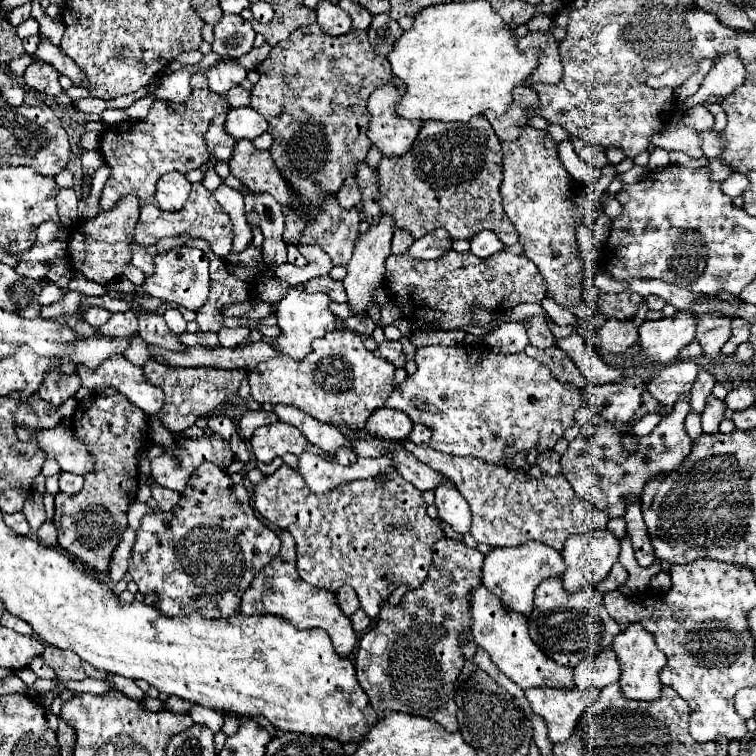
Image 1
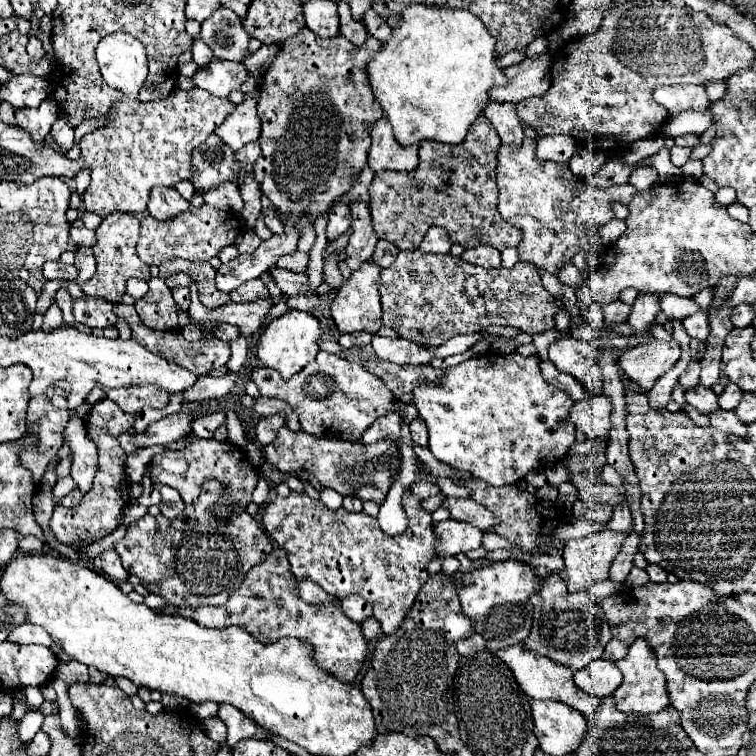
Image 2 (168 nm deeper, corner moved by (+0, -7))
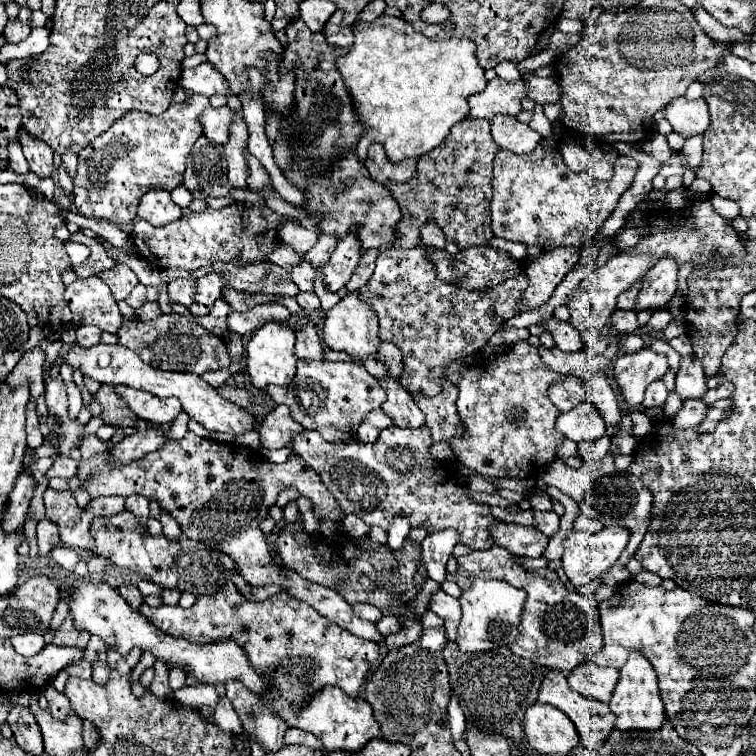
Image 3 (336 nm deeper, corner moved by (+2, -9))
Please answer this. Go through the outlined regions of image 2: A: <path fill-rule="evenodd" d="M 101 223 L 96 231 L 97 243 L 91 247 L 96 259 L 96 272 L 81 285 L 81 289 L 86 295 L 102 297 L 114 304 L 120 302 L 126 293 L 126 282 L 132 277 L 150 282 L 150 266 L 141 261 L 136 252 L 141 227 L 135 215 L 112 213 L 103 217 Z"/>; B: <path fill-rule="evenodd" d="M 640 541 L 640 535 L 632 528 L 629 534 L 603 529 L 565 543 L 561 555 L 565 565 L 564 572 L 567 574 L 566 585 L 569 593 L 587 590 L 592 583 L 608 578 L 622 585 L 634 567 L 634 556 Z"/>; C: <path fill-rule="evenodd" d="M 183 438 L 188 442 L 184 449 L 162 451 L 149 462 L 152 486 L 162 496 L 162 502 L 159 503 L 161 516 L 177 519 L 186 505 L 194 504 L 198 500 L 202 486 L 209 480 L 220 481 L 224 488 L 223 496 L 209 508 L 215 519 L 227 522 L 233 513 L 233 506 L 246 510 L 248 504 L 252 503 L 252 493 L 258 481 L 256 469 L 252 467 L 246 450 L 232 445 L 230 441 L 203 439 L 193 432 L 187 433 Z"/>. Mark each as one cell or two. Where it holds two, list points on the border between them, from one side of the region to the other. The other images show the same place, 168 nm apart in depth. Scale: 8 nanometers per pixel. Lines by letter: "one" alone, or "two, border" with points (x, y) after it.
A: one
B: two, border (627, 534), (619, 551), (611, 561), (608, 570), (609, 577)
C: two, border (154, 486), (156, 484), (171, 486), (185, 505)

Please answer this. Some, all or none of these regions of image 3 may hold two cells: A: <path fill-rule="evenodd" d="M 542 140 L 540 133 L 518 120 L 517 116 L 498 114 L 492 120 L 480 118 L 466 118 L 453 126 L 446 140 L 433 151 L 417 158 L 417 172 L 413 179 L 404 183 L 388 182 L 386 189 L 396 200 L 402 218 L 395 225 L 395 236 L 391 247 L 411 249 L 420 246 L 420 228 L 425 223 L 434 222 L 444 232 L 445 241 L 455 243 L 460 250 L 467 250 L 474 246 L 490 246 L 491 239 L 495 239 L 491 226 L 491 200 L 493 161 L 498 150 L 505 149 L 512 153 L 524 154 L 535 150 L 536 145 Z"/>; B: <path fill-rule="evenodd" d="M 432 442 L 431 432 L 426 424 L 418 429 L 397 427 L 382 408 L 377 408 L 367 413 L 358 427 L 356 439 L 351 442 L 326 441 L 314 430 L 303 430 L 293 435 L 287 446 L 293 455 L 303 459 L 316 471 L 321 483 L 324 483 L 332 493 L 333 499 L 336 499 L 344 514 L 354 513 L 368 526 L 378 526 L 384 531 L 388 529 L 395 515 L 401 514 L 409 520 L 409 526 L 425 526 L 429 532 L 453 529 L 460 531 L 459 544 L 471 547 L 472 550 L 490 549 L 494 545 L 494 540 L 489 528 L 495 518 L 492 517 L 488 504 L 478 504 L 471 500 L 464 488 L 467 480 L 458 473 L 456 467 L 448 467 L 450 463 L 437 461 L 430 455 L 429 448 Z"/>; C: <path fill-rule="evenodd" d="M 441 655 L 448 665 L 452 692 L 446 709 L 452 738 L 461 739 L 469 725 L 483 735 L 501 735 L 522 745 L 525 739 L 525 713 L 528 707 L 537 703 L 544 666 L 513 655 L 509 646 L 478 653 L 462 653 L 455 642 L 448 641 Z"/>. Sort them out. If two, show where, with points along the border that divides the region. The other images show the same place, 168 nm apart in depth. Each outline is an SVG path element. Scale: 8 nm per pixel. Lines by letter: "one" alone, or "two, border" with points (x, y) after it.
A: two, border (491, 120), (491, 137), (499, 149)
B: two, border (392, 425), (388, 426), (374, 442), (364, 443), (356, 439)
C: two, border (453, 692), (461, 709), (467, 725)

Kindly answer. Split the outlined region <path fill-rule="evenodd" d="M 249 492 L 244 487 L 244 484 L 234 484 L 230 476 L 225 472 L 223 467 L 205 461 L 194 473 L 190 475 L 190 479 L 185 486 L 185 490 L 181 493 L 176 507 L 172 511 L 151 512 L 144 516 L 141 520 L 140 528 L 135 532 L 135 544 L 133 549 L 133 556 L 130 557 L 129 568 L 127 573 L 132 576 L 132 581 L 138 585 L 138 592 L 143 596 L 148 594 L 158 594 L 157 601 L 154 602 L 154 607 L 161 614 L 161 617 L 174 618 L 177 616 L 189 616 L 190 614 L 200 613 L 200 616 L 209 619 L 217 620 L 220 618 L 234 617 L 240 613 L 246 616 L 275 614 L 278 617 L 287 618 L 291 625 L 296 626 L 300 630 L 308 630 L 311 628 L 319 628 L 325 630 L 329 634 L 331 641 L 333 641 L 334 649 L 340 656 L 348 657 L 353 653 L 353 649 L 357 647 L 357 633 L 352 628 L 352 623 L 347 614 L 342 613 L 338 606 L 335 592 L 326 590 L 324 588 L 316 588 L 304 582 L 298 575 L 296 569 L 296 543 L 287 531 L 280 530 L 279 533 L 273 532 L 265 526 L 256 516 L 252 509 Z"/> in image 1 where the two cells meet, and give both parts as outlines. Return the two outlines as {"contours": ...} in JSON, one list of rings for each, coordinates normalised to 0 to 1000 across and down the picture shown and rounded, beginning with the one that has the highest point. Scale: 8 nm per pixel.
{"contours":[[[[271,610],[251,628],[228,676],[200,677],[188,685],[185,698],[179,704],[176,735],[172,737],[168,758],[183,774],[185,786],[209,786],[202,800],[213,816],[265,811],[272,819],[287,820],[319,811],[320,788],[328,775],[339,759],[365,738],[372,724],[366,704],[340,685],[328,653],[323,640],[310,640],[295,618]]],[[[380,702],[368,705],[372,724],[368,734],[360,743],[349,749],[339,765],[328,775],[320,788],[319,811],[325,815],[364,812],[380,817],[385,827],[397,833],[422,831],[430,833],[440,848],[442,858],[450,868],[460,869],[472,856],[472,837],[466,831],[466,824],[459,812],[452,811],[447,802],[443,783],[429,778],[418,778],[402,770],[392,753],[392,718]]]]}

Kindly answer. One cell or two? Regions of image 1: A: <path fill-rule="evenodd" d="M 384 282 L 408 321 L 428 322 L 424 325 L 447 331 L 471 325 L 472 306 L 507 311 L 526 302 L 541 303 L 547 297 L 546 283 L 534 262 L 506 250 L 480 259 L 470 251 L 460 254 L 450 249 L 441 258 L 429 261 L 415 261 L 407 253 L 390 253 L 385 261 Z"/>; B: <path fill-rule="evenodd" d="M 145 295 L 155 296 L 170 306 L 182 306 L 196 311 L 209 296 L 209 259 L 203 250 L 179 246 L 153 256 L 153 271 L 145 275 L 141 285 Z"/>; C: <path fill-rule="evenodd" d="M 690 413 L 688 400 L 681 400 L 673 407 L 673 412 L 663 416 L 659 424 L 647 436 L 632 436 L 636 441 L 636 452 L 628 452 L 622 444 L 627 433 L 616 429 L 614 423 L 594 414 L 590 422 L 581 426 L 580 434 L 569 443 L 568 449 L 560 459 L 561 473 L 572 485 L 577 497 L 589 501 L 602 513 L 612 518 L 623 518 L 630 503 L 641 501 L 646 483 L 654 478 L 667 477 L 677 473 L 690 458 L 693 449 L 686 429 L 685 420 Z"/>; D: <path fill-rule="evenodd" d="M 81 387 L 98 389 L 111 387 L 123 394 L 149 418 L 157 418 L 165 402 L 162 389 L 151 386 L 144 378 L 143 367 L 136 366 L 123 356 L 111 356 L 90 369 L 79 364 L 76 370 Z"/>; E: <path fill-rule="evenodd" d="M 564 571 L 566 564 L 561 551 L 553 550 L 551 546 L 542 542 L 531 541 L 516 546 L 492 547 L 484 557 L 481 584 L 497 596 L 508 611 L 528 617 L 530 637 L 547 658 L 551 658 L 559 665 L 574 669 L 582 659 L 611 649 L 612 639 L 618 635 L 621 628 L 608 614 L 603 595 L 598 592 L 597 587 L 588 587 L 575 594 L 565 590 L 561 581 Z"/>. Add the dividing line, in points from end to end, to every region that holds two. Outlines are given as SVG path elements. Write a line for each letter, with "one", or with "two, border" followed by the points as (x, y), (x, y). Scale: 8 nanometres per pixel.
A: one
B: one
C: one
D: one
E: two, border (560, 577), (547, 577), (537, 587), (534, 591), (534, 605), (528, 617)

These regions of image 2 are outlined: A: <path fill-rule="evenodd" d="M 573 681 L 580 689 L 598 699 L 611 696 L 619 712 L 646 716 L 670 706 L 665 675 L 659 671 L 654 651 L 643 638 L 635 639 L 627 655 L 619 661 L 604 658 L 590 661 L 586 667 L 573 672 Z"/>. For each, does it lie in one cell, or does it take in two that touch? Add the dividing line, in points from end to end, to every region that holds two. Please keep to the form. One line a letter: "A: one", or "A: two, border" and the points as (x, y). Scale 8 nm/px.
A: two, border (615, 662), (614, 664), (622, 677), (621, 682), (611, 696)

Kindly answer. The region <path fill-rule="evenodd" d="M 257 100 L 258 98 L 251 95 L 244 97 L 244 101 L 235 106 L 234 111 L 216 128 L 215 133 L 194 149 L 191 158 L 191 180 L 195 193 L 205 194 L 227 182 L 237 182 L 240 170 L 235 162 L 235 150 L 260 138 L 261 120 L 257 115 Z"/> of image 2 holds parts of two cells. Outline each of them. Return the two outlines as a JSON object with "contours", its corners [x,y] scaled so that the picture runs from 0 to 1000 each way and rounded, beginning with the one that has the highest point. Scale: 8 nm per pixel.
{"contours":[[[[323,128],[310,147],[284,172],[284,177],[307,198],[315,198],[333,187],[340,187],[345,176],[345,159],[340,152],[341,130]]],[[[280,176],[270,189],[257,197],[253,209],[253,238],[258,255],[271,257],[300,241],[313,241],[317,228],[310,208],[311,198],[299,192],[288,179]]]]}

